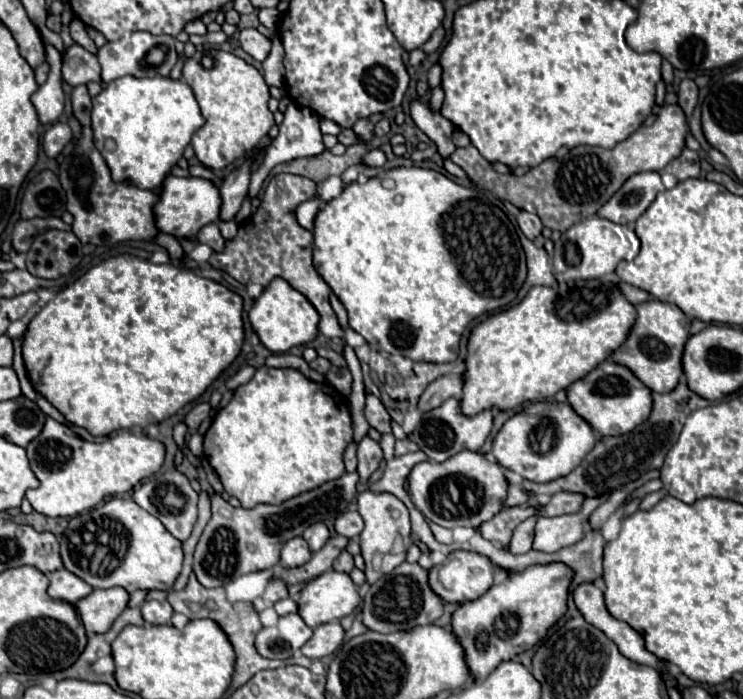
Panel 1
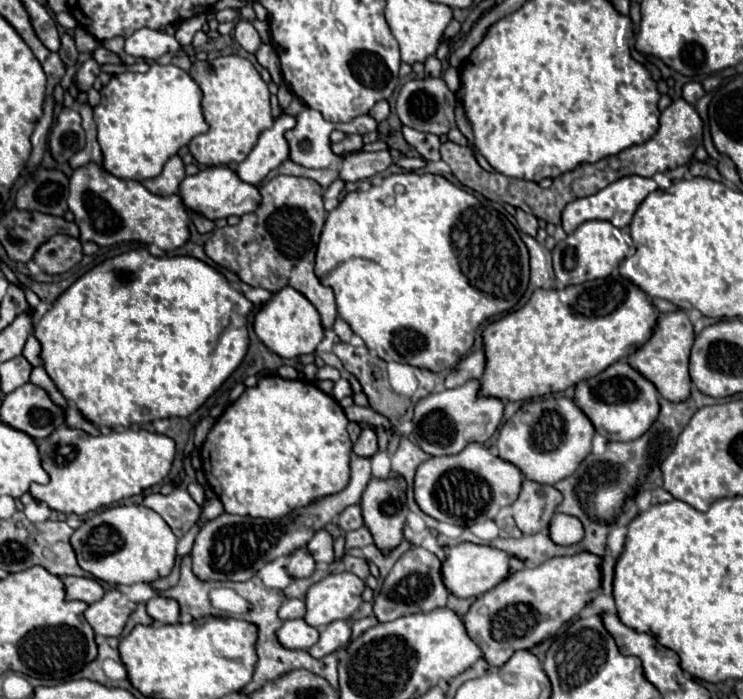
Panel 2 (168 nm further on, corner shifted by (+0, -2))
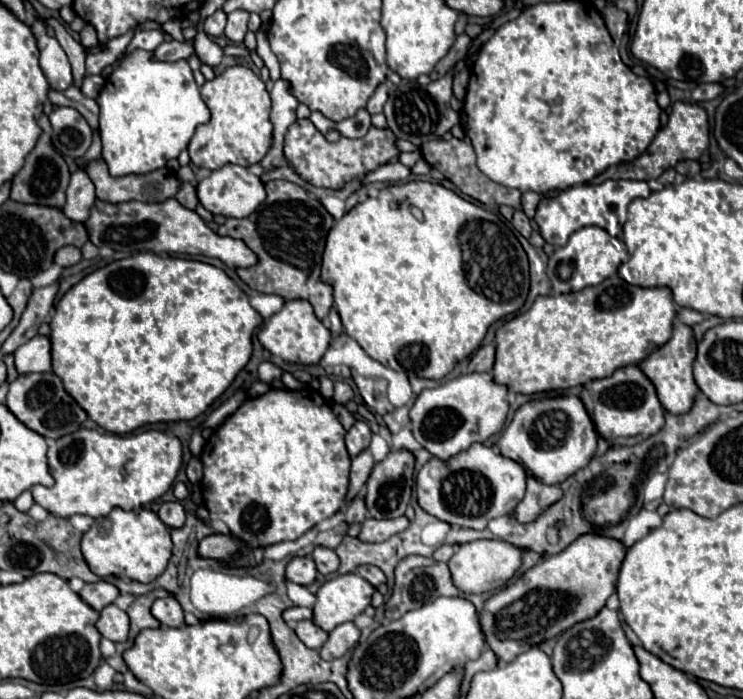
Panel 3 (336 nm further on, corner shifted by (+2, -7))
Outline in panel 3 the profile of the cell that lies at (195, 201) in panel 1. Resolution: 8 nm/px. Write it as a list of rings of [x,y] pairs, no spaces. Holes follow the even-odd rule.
[[[225,165],[221,169],[215,169],[209,177],[197,183],[197,197],[201,205],[213,215],[241,219],[241,217],[249,217],[259,207],[259,203],[265,201],[265,185],[257,175],[249,173],[245,167]]]

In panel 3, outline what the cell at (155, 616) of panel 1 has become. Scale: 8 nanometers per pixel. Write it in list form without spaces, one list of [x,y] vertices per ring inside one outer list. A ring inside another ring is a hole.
[[[165,597],[165,599],[155,599],[153,607],[151,607],[153,617],[165,625],[165,627],[183,627],[183,609],[177,603],[175,597]]]

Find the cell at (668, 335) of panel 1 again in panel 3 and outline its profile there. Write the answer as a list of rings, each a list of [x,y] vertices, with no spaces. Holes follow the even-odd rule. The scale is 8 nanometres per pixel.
[[[675,321],[673,323],[673,335],[671,339],[655,349],[651,355],[647,355],[641,363],[639,363],[639,369],[643,369],[643,373],[649,377],[649,381],[655,385],[657,389],[657,395],[659,395],[659,401],[661,405],[675,413],[675,415],[681,415],[681,413],[687,413],[695,401],[695,395],[699,393],[699,387],[695,385],[693,381],[693,359],[695,359],[695,337],[693,337],[693,329],[685,323],[679,323]]]

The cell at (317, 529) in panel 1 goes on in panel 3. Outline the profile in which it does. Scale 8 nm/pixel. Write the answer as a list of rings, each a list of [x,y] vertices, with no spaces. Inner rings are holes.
[[[317,545],[317,547],[313,549],[311,557],[313,557],[313,561],[315,561],[315,565],[317,565],[317,571],[319,571],[321,575],[329,575],[329,573],[337,571],[337,567],[339,567],[339,557],[335,555],[333,549],[327,549],[327,547]]]

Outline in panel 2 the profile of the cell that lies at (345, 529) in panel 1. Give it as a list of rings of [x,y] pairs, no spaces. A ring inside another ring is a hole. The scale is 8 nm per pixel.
[[[355,504],[355,506],[349,506],[341,512],[339,520],[337,520],[339,528],[349,532],[349,530],[357,530],[363,526],[363,514],[361,514],[361,508]]]

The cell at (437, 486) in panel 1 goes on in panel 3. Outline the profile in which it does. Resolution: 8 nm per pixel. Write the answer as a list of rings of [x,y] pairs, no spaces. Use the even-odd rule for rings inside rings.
[[[475,443],[449,461],[433,457],[421,467],[417,475],[417,503],[425,513],[453,527],[485,529],[491,519],[509,515],[517,507],[525,495],[525,481],[527,475],[519,463],[495,453],[493,447]]]

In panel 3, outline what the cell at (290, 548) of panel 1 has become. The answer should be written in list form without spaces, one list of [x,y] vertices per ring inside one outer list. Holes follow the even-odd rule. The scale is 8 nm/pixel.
[[[293,557],[287,563],[285,575],[289,581],[293,581],[297,585],[309,585],[317,577],[317,567],[315,567],[311,557]]]

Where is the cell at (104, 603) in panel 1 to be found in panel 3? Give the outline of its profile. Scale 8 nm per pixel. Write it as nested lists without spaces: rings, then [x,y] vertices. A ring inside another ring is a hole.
[[[107,605],[99,613],[99,621],[95,623],[95,627],[97,627],[97,631],[105,639],[111,639],[113,643],[127,641],[127,635],[129,635],[129,617],[119,607]]]

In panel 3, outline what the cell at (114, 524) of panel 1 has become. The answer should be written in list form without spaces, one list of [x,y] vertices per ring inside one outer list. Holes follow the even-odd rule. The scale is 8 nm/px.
[[[113,509],[109,517],[101,519],[99,525],[93,525],[81,539],[81,553],[89,569],[99,577],[129,577],[139,583],[155,581],[171,559],[171,535],[169,529],[161,523],[155,511],[123,511]]]

